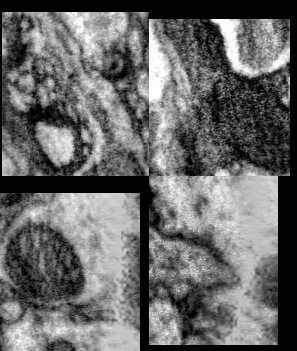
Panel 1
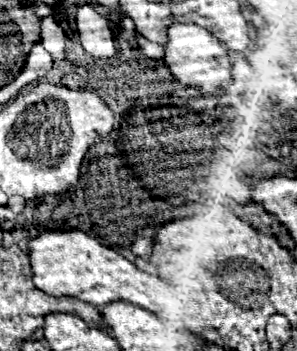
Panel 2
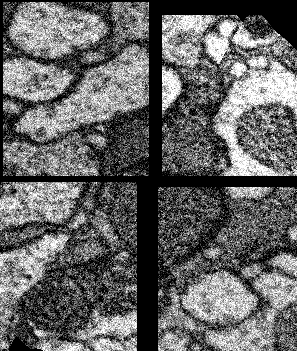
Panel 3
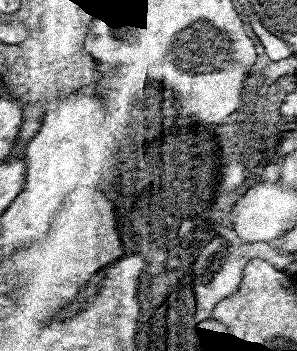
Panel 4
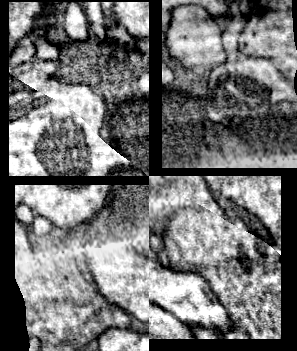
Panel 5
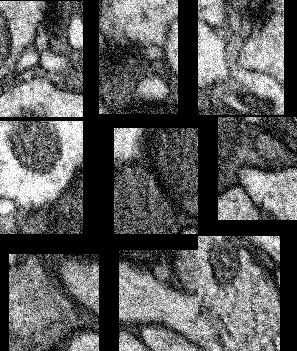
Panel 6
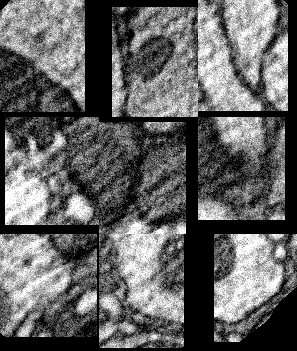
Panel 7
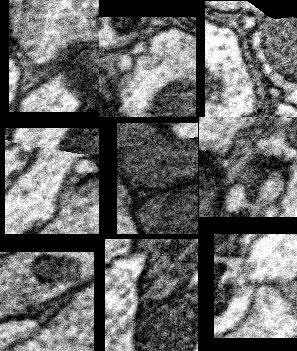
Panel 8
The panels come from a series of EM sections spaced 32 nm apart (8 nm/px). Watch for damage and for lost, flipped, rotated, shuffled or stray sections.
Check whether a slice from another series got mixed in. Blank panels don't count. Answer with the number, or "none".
1

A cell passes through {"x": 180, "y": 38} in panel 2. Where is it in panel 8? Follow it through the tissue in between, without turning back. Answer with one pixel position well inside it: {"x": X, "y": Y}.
{"x": 277, "y": 257}

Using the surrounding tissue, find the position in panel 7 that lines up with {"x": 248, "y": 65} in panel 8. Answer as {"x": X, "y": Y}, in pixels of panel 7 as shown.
{"x": 168, "y": 321}

